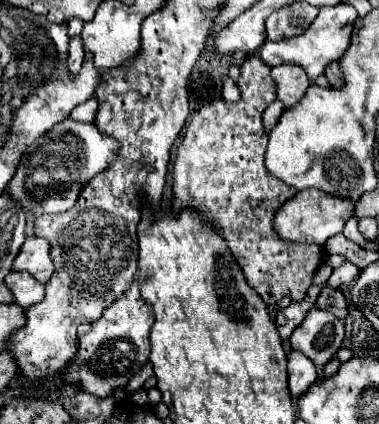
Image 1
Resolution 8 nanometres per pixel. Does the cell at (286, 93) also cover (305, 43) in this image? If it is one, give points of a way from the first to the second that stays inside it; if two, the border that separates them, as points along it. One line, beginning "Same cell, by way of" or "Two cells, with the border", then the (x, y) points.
Two cells, with the border (271, 67), (286, 64), (297, 64), (298, 66), (300, 66), (300, 68), (304, 69), (304, 72), (308, 75), (308, 78), (312, 82)

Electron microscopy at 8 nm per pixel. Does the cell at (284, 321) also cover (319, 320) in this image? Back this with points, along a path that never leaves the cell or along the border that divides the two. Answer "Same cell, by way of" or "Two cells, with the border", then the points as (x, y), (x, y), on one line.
Two cells, with the border (287, 342), (292, 332), (306, 317), (308, 310), (315, 305)

